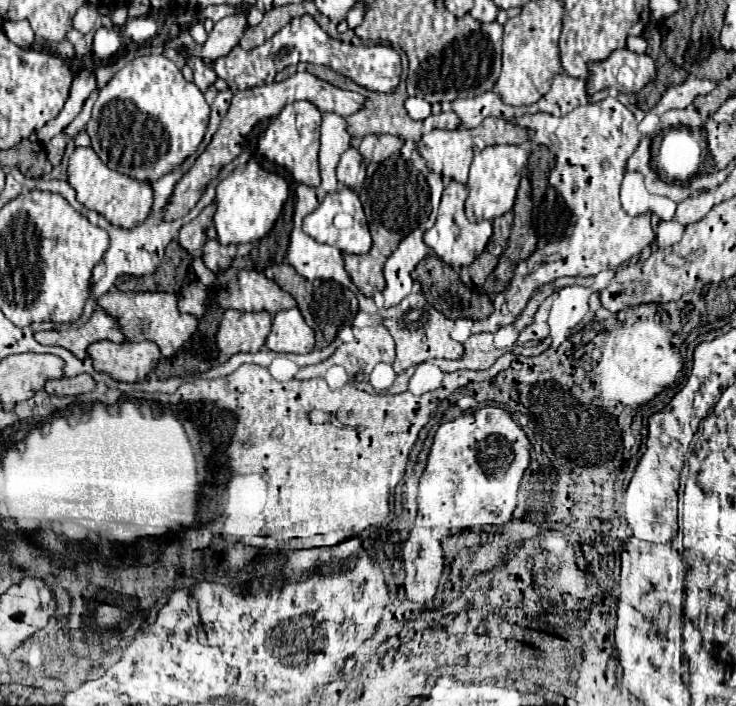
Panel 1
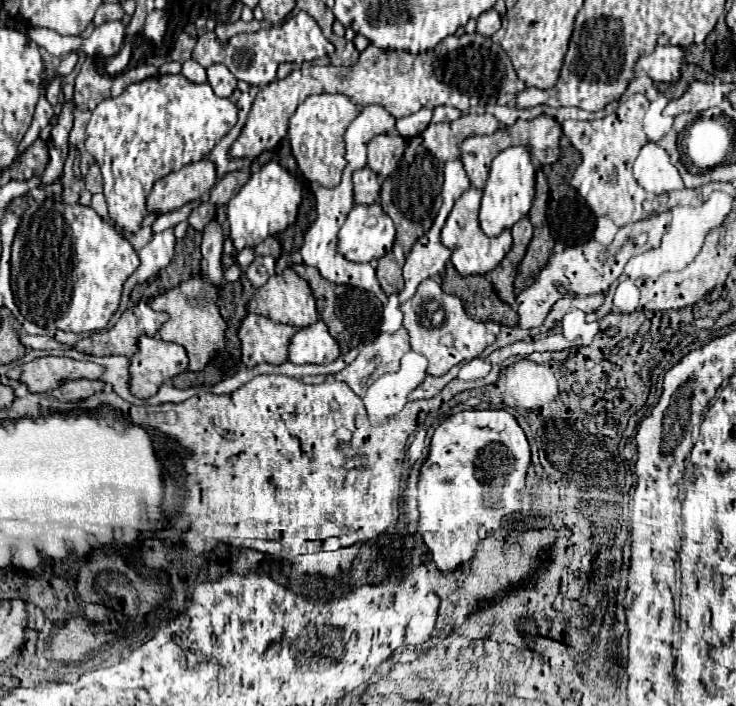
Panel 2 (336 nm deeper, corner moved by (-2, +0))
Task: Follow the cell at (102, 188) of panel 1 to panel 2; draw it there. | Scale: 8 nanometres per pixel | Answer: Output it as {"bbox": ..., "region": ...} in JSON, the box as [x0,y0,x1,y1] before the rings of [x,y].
{"bbox":[147,158,217,214],"region":[[[203,158],[199,162],[191,162],[181,170],[171,172],[159,182],[155,182],[147,200],[147,208],[149,212],[159,214],[177,210],[183,204],[199,200],[205,194],[209,194],[215,182],[217,182],[217,170],[211,160]]]}

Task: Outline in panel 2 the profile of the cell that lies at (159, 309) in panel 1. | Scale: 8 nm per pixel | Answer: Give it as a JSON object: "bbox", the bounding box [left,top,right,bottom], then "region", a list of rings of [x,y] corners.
{"bbox":[149,276,227,372],"region":[[[191,276],[179,286],[167,290],[165,294],[149,300],[153,310],[165,310],[169,314],[169,322],[159,330],[159,336],[167,342],[181,344],[189,356],[189,370],[199,372],[207,366],[207,362],[215,356],[215,352],[225,348],[225,330],[227,324],[219,314],[219,288],[209,284],[203,276]]]}

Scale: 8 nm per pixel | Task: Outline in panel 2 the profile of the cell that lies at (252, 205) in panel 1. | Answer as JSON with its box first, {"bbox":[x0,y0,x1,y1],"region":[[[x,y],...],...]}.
{"bbox":[227,162,301,252],"region":[[[267,162],[259,172],[255,172],[249,182],[239,190],[235,198],[227,204],[227,216],[231,226],[231,240],[237,252],[243,248],[255,248],[265,238],[283,232],[297,218],[297,208],[301,204],[301,184],[277,162]]]}

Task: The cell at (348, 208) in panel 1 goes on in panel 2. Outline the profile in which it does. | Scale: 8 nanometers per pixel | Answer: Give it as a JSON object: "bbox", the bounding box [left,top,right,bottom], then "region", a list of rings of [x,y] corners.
{"bbox":[339,204,395,262],"region":[[[357,204],[339,230],[339,252],[351,262],[383,258],[395,242],[395,226],[379,204]]]}

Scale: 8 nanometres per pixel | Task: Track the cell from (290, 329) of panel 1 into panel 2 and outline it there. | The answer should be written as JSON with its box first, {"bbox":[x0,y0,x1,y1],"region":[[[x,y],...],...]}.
{"bbox":[289,320,339,364],"region":[[[323,320],[299,330],[291,340],[289,362],[293,364],[331,364],[335,358],[339,358],[339,344]]]}

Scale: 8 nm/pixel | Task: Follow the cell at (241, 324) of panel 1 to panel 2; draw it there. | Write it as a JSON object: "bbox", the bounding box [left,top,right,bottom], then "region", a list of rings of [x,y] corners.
{"bbox":[239,314,297,368],"region":[[[247,314],[239,328],[241,360],[253,368],[261,362],[283,364],[287,362],[287,348],[291,338],[297,334],[295,326],[273,322],[259,314]]]}

